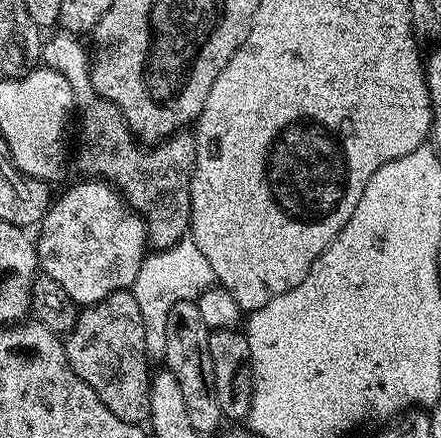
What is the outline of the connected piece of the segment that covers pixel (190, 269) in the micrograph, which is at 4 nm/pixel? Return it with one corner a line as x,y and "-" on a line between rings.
191,237
181,239
175,245
160,248
146,256
141,263
139,274
131,288
135,303
142,314
145,354
151,359
159,359
166,351
167,314
180,300
197,300
214,284
213,270
207,257
199,252

